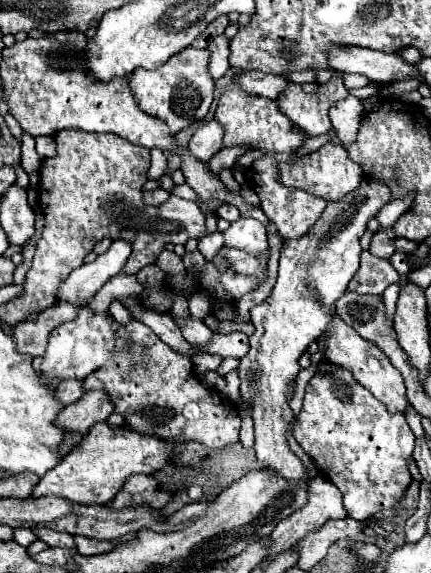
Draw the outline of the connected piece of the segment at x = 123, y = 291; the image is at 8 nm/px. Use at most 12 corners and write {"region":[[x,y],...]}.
{"region":[[117,274],[89,302],[95,314],[105,314],[117,298],[139,296],[143,286],[135,276]]}

